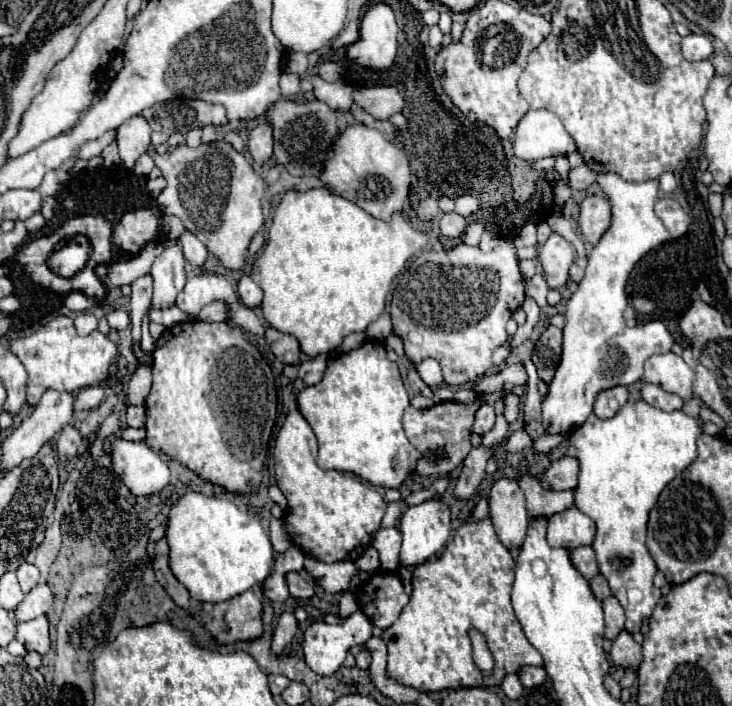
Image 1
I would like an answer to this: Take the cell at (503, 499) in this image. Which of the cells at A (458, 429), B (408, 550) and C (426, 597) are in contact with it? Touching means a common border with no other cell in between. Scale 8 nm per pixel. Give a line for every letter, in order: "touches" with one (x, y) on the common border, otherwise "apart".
A: apart
B: apart
C: touches (497, 536)

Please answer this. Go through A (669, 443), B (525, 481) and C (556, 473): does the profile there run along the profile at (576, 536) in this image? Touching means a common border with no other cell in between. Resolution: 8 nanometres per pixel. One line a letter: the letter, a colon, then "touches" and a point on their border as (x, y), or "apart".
A: touches (589, 518)
B: touches (559, 511)
C: apart

